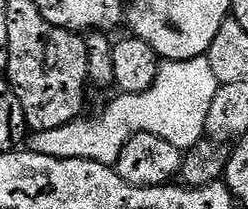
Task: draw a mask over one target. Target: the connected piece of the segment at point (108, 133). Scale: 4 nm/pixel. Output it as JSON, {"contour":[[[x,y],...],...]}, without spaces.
{"contour":[[[206,56],[184,61],[164,60],[149,91],[119,93],[112,99],[111,105],[105,106],[96,117],[91,117],[88,121],[76,119],[61,127],[53,127],[53,131],[34,131],[26,138],[25,145],[30,152],[37,155],[53,155],[53,159],[89,159],[112,167],[118,166],[123,148],[128,148],[131,137],[138,133],[157,135],[157,139],[165,139],[165,143],[173,143],[173,147],[186,151],[204,140],[205,119],[209,117],[209,106],[213,104],[213,95],[217,95],[219,87],[217,75],[213,75],[213,67],[209,67]]]}

